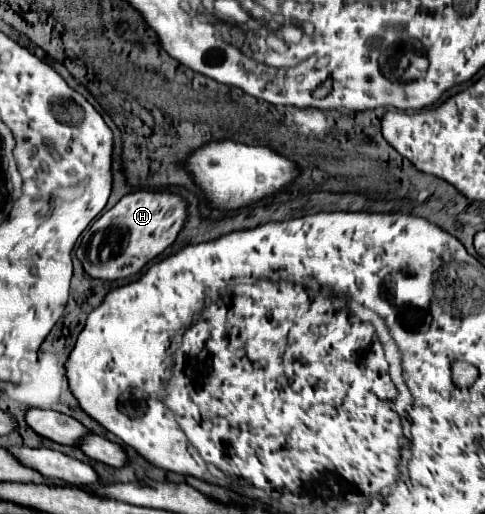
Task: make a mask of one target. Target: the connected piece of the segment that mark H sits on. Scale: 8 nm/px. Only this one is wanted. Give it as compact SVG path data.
M138 190L126 194L80 236L76 258L92 278L120 280L136 276L150 260L162 254L178 236L186 218L186 202L168 190Z

